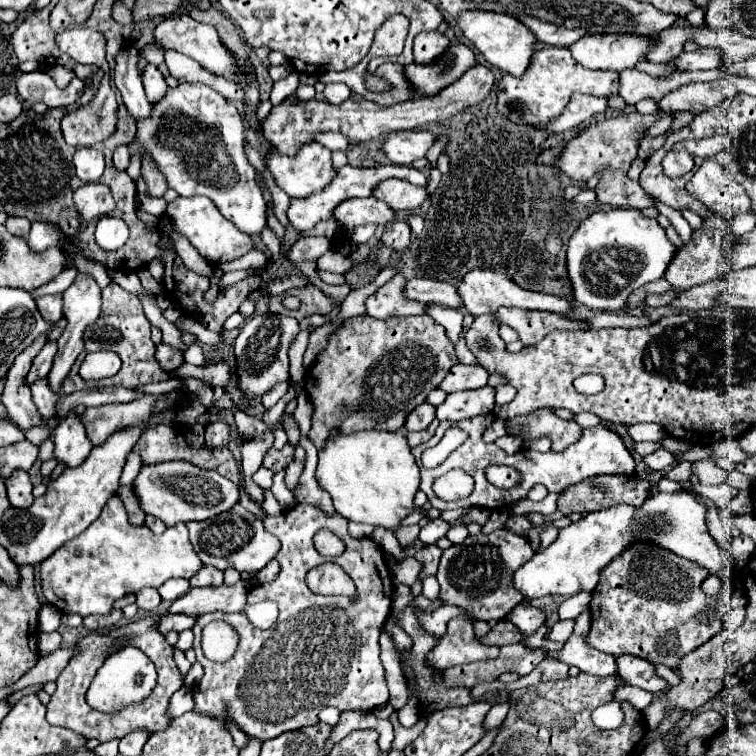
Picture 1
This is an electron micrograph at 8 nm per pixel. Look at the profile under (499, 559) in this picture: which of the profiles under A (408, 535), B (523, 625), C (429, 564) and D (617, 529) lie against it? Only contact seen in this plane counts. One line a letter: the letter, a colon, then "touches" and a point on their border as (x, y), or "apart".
A: apart
B: touches (514, 607)
C: touches (438, 563)
D: touches (514, 573)

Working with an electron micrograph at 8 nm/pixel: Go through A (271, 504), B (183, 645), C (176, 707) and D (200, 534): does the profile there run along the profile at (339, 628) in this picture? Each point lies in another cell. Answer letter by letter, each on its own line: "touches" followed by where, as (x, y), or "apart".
A: touches (275, 515)
B: touches (193, 638)
C: touches (193, 698)
D: touches (274, 536)

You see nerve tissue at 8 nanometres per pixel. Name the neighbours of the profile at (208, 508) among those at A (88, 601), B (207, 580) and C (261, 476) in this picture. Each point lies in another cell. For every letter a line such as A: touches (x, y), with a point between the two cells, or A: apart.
A: touches (176, 523)
B: apart
C: apart

